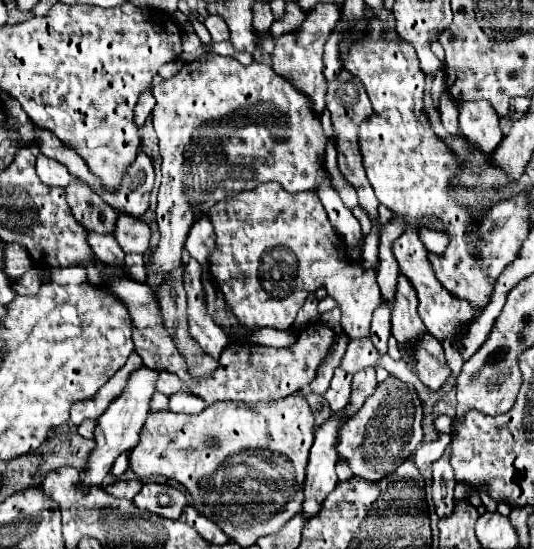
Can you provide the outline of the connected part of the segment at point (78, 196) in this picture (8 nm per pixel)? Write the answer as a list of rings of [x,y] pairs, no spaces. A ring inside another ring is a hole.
[[[72,181],[66,187],[66,201],[72,209],[72,215],[86,231],[104,235],[112,233],[118,213],[108,203],[104,203],[88,185],[82,181]]]

